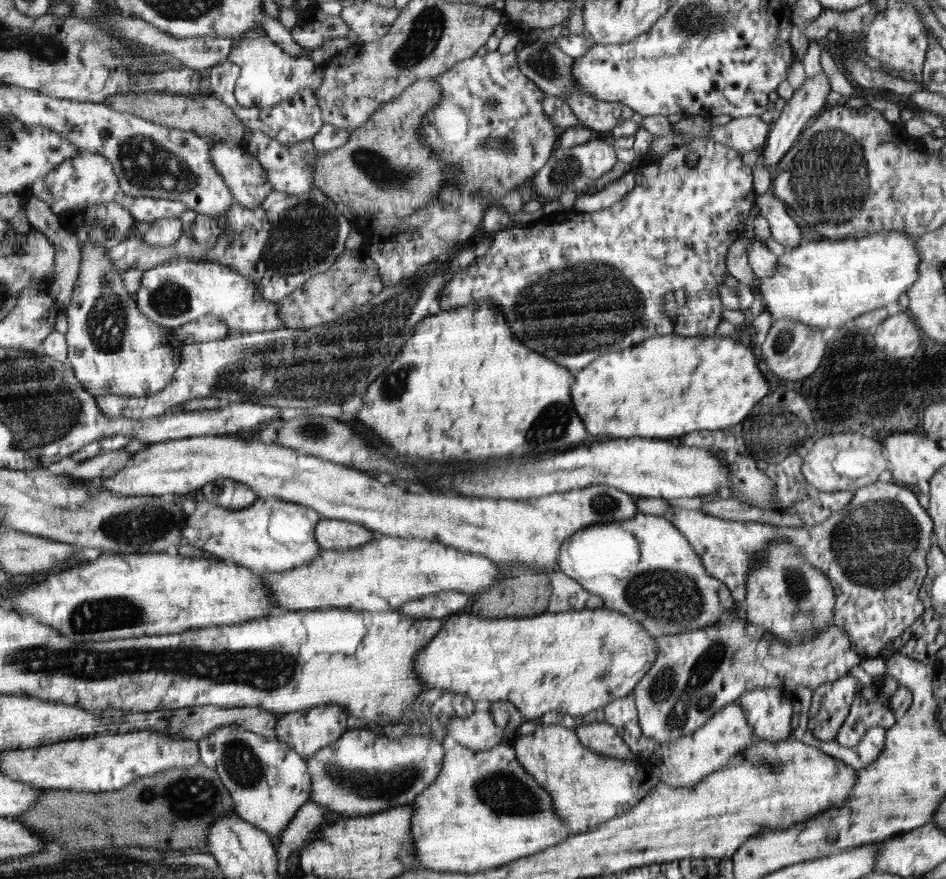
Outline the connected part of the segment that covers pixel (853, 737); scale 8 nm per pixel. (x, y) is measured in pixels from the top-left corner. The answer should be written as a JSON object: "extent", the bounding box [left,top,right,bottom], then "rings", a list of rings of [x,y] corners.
{"extent":[835,682,896,747],"rings":[[[858,682],[852,708],[842,723],[835,740],[844,747],[854,747],[869,728],[883,726],[889,729],[896,721],[894,711],[887,705],[878,688]]]}

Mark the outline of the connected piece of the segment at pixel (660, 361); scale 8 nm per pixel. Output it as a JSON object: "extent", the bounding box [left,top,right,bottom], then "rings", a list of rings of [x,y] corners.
{"extent":[571,334,770,439],"rings":[[[735,334],[728,337],[656,335],[647,338],[641,345],[606,354],[580,370],[571,394],[578,416],[594,436],[668,436],[668,439],[672,436],[672,439],[679,439],[694,431],[726,430],[728,426],[742,422],[768,392],[770,382],[758,368],[754,350],[746,348]]]}

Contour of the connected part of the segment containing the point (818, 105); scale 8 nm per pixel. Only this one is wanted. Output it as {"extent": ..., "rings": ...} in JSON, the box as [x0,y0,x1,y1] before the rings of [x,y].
{"extent":[763,71,831,171],"rings":[[[824,71],[813,78],[807,78],[800,87],[794,89],[792,98],[786,102],[779,118],[770,124],[768,140],[766,140],[766,148],[764,148],[763,152],[763,158],[765,158],[763,161],[765,162],[764,167],[768,171],[771,171],[794,146],[794,142],[799,139],[802,131],[806,128],[808,120],[814,118],[814,116],[818,116],[822,110],[825,110],[824,105],[826,104],[826,100],[828,100],[828,94],[830,94],[831,90],[830,78],[828,78]]]}

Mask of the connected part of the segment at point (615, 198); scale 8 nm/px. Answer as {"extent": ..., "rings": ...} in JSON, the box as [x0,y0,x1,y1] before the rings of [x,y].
{"extent":[574,171,636,213],"rings":[[[628,171],[624,176],[612,181],[608,185],[604,185],[604,189],[592,191],[592,193],[584,193],[577,197],[574,210],[582,213],[596,212],[610,208],[612,204],[622,200],[636,185],[636,172]]]}

